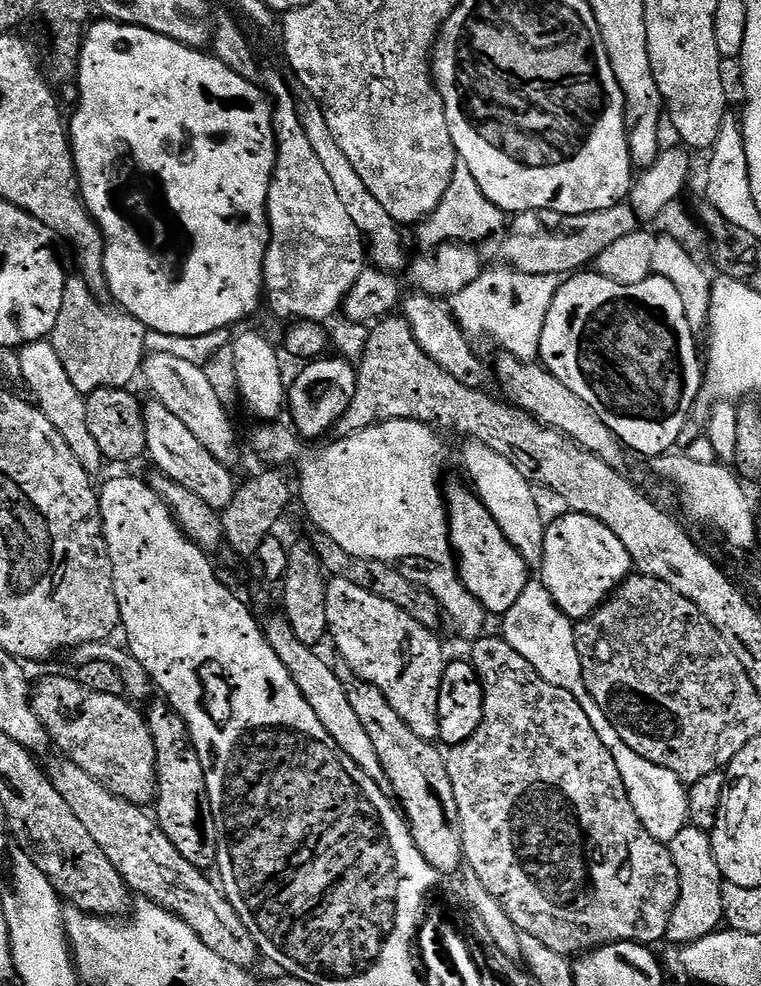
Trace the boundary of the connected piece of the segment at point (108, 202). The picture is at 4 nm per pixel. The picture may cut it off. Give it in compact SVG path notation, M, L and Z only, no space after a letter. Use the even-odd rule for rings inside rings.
M100 18L95 24L96 21L87 29L80 51L80 101L76 104L72 120L70 116L70 143L80 182L80 195L84 197L84 207L88 209L89 216L110 210L122 221L122 224L104 224L99 228L109 297L129 316L138 318L138 322L142 322L150 332L175 336L224 332L231 324L242 323L247 316L254 315L262 308L264 255L268 249L268 191L276 165L273 101L259 83L242 78L242 74L234 74L230 66L207 51L174 42L174 38L154 34L154 30L134 28L131 24L117 24L115 20L107 18ZM127 232L129 238L140 248L126 242Z

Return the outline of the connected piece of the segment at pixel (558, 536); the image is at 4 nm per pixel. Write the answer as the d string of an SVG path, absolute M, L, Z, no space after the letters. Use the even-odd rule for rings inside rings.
M581 512L565 513L544 529L544 560L538 565L538 576L568 619L579 622L588 619L628 579L634 565L614 530Z

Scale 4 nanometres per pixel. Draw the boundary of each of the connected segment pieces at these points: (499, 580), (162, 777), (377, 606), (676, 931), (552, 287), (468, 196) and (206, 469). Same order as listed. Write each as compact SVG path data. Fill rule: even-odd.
M467 483L447 485L446 507L448 509L448 539L458 561L460 581L478 598L478 602L489 617L502 618L518 602L522 590L526 590L530 579L530 566L510 546L502 526L494 522L494 514L486 510L479 496Z
M166 702L156 703L149 703L146 708L148 729L154 738L154 750L156 751L156 798L154 801L156 821L160 823L160 829L164 831L166 838L174 842L178 854L186 858L186 862L190 862L196 868L215 869L220 835L216 832L214 814L210 806L210 794L206 790L206 774L202 770L198 750L192 745L192 735L183 718Z
M345 580L327 581L326 618L331 639L336 639L336 649L354 674L366 682L378 686L384 692L386 702L418 734L418 738L435 741L438 737L438 694L444 677L444 648L437 633L422 626L398 610L394 602L354 586Z
M683 828L678 838L670 841L674 866L678 866L678 882L680 893L674 906L674 914L670 914L670 926L667 939L673 945L693 944L717 931L724 920L724 903L722 890L725 879L720 875L718 862L714 858L712 838L701 828Z
M511 266L499 267L489 267L481 272L477 280L470 282L470 286L466 286L461 292L454 293L450 298L450 311L466 333L473 337L475 337L474 335L489 336L497 344L497 349L512 352L520 360L535 361L540 355L542 326L546 322L550 302L560 289L561 277L554 274L526 274Z
M460 162L456 165L442 202L430 213L427 220L419 225L418 231L421 242L428 247L425 249L432 250L449 242L480 242L476 240L484 240L496 231L499 233L505 224L506 213L484 197L478 182L474 182L474 174L470 174L467 166Z
M152 398L144 404L144 421L148 443L147 455L152 456L159 471L174 478L174 482L194 490L194 494L198 494L198 498L202 498L206 506L217 510L230 506L230 498L234 498L238 480L231 476L233 473L227 466L218 462L218 459L214 458L214 455L210 454L193 434L190 434L189 427L177 415L170 414L162 402Z

